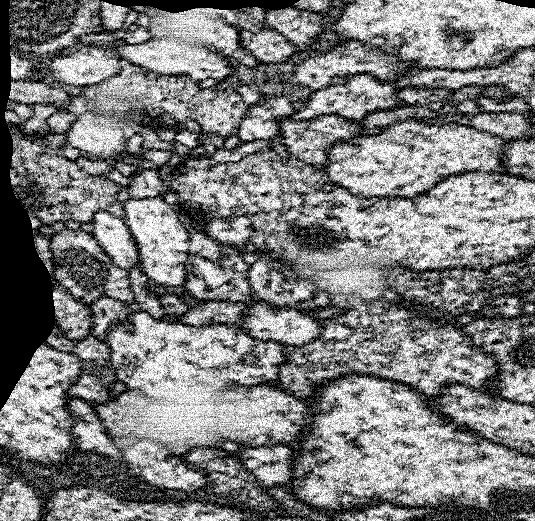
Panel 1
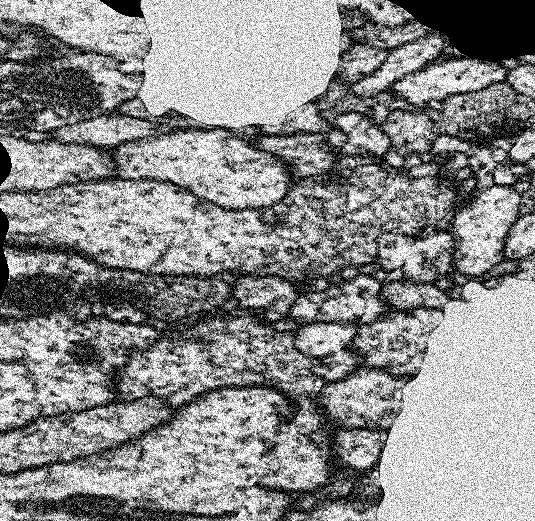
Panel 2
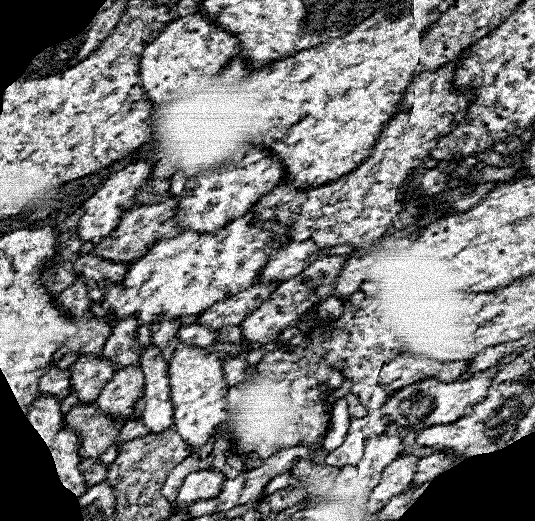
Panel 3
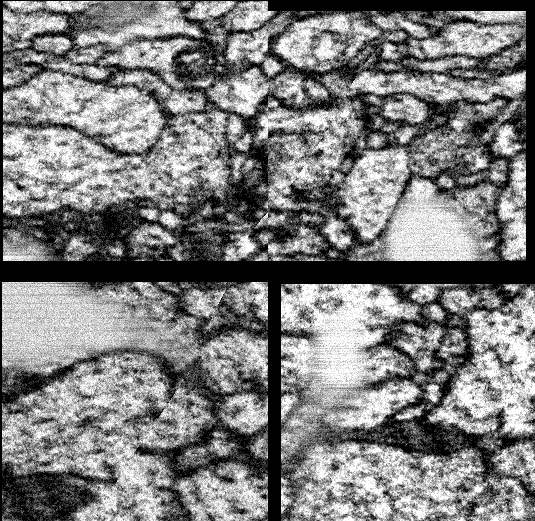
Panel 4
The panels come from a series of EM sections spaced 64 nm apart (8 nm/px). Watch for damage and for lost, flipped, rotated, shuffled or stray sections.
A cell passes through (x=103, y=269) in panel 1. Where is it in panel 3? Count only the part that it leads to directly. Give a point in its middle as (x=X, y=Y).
(x=124, y=387)

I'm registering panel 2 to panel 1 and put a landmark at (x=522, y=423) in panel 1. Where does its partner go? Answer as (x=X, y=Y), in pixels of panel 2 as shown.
(x=101, y=427)

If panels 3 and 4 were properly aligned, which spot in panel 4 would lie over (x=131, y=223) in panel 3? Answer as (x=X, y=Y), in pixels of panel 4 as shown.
(x=376, y=378)

